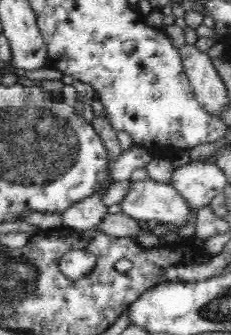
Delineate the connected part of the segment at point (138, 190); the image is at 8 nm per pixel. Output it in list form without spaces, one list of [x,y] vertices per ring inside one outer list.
[[[150,179],[143,181],[131,181],[131,189],[123,197],[121,205],[122,213],[133,217],[137,221],[149,222],[155,220],[158,224],[165,224],[175,230],[188,225],[192,218],[192,210],[187,201],[167,182],[157,182]]]

